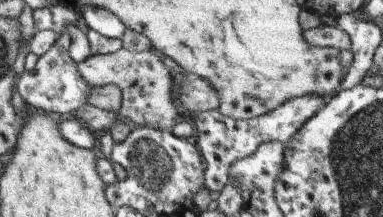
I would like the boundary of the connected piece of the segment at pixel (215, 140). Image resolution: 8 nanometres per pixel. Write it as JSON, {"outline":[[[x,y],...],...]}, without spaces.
{"outline":[[[306,94],[297,98],[287,99],[273,110],[265,114],[237,120],[223,116],[217,111],[205,111],[195,115],[197,126],[197,148],[200,150],[205,167],[206,188],[210,191],[220,190],[230,178],[230,166],[238,160],[253,154],[260,144],[279,141],[284,144],[300,130],[314,114],[317,114],[327,103],[320,94]]]}

